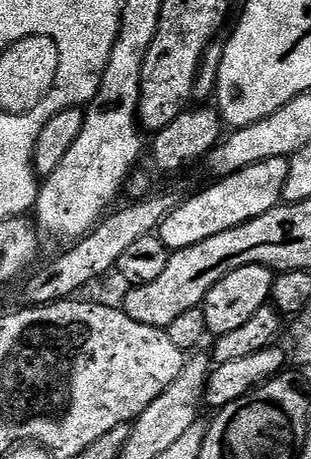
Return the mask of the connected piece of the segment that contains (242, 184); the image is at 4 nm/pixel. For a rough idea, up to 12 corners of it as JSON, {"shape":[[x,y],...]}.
{"shape":[[288,157],[266,158],[185,199],[160,223],[198,246],[281,203]]}

